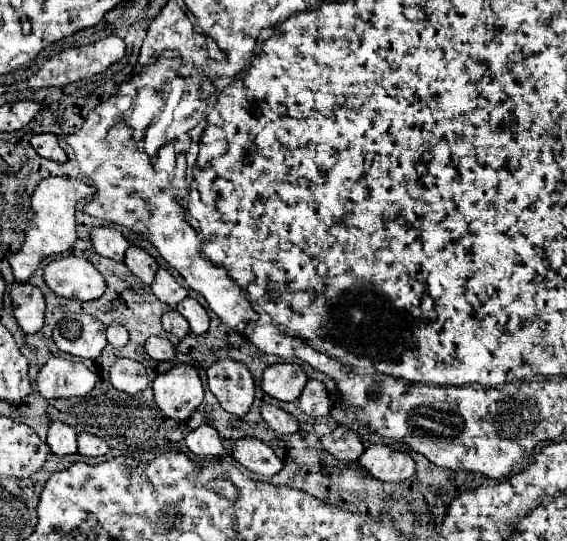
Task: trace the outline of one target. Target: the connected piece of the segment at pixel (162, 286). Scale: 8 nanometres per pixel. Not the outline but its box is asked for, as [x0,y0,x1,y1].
[152,268,188,306]

